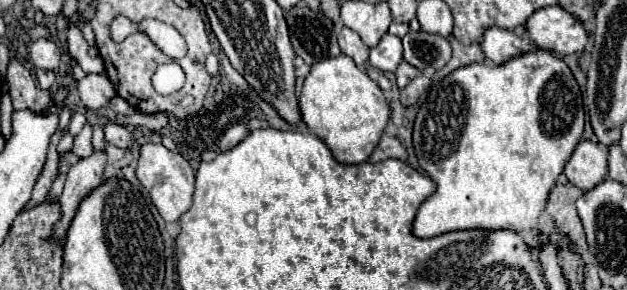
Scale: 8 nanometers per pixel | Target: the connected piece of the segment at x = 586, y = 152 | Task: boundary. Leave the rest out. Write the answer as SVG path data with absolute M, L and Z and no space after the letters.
M582 140L572 158L564 166L564 174L570 184L578 186L580 190L590 190L600 184L608 174L606 150L590 140Z

